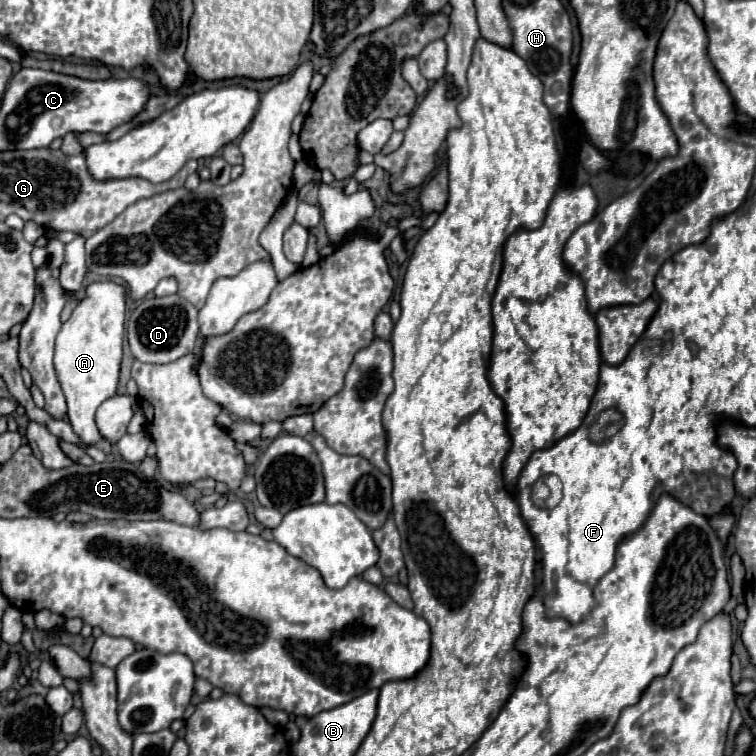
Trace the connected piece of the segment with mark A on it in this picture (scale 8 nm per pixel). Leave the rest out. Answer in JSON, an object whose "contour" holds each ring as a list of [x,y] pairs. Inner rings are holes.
{"contour":[[[115,281],[91,283],[85,289],[85,297],[73,309],[67,323],[63,323],[57,345],[55,345],[55,369],[67,397],[67,417],[73,431],[85,443],[99,443],[103,435],[95,423],[97,407],[115,395],[119,383],[119,363],[123,355],[125,337],[125,311],[127,311],[127,289]]]}

